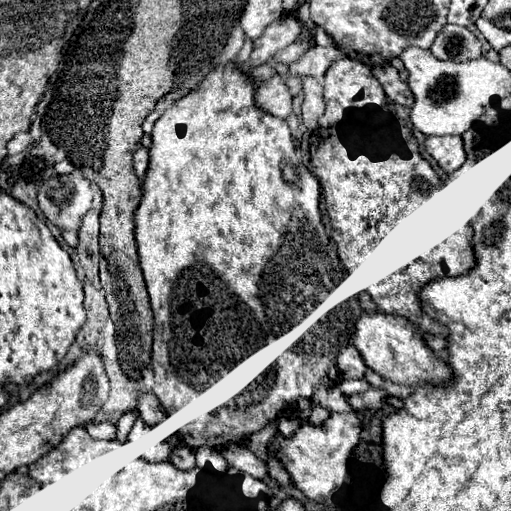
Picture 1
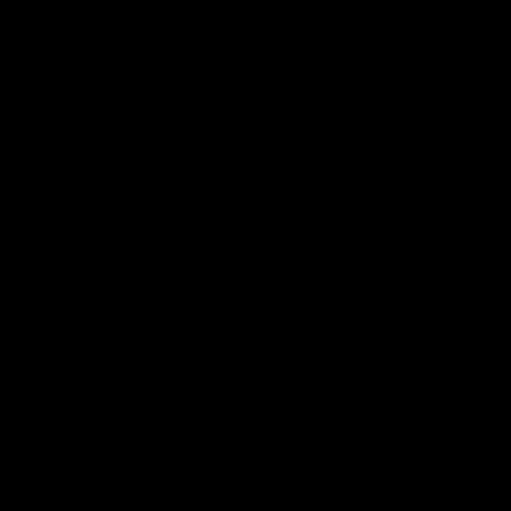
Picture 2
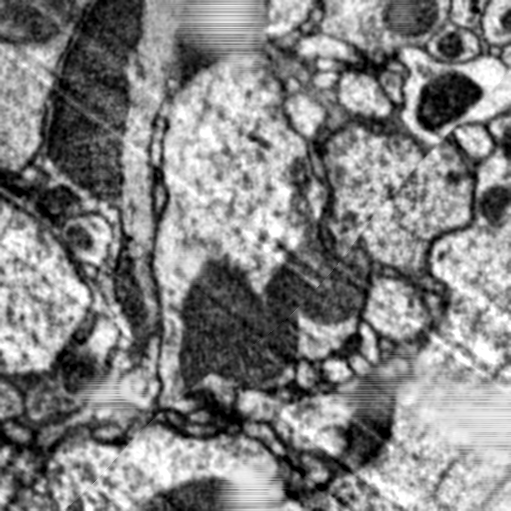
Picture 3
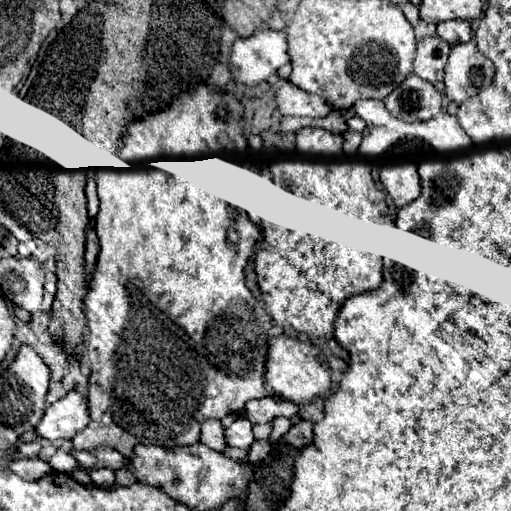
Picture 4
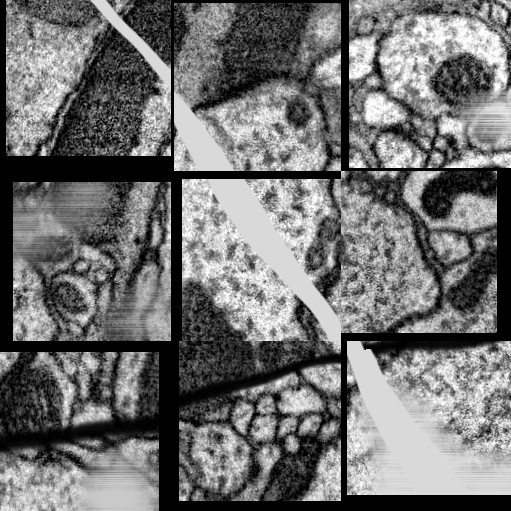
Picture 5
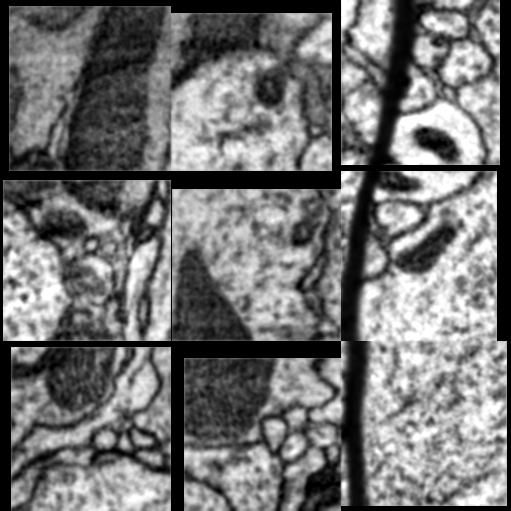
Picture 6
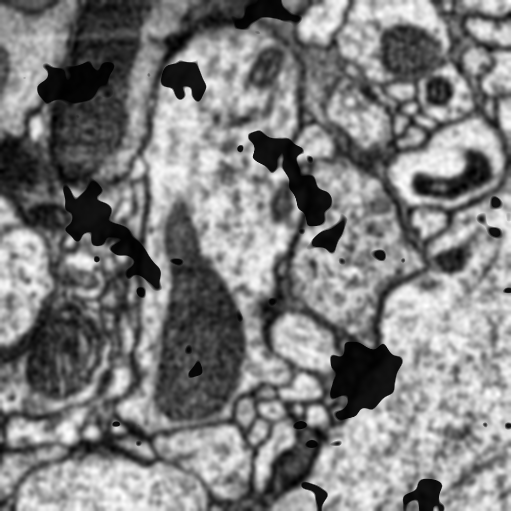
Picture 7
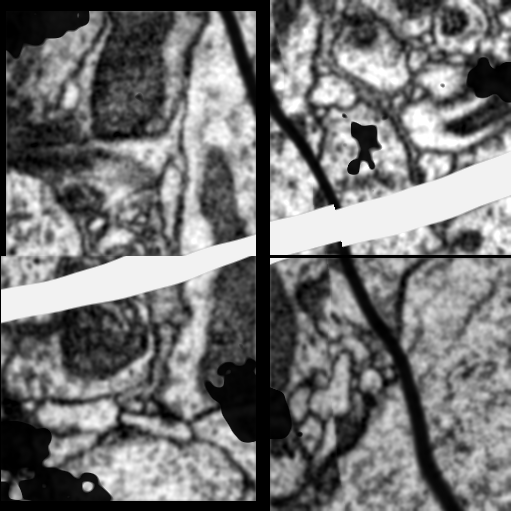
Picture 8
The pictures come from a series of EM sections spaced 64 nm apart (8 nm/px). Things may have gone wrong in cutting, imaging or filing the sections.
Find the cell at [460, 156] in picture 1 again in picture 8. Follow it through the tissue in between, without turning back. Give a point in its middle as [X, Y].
[433, 167]

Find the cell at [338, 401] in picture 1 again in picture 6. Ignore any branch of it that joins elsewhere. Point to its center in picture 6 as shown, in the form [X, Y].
[294, 446]

